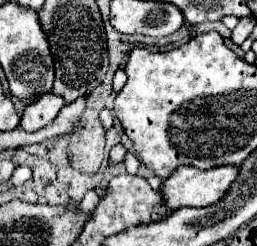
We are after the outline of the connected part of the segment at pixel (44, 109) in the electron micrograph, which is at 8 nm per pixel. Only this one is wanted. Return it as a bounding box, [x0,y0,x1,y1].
[21,93,65,133]

